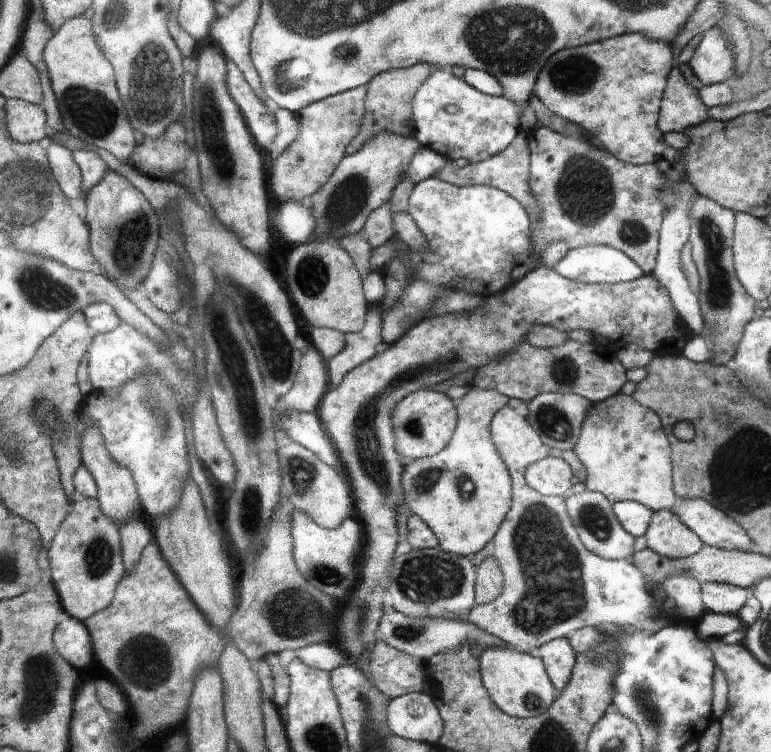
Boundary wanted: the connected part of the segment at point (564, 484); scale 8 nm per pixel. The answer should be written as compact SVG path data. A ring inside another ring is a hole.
M542 458L530 464L524 472L527 486L542 495L569 496L572 491L572 470L562 458Z

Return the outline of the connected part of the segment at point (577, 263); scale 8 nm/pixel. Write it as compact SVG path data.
M586 245L570 249L551 270L572 281L606 285L644 276L644 271L634 260L615 247L605 245Z

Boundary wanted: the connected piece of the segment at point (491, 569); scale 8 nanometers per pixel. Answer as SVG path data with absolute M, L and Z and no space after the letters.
M488 556L476 567L475 604L488 604L502 594L502 572L496 558Z

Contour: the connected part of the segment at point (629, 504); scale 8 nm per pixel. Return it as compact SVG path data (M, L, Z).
M635 501L616 502L614 504L614 512L628 534L636 537L647 534L651 518L654 516L654 512L643 506L642 503Z

